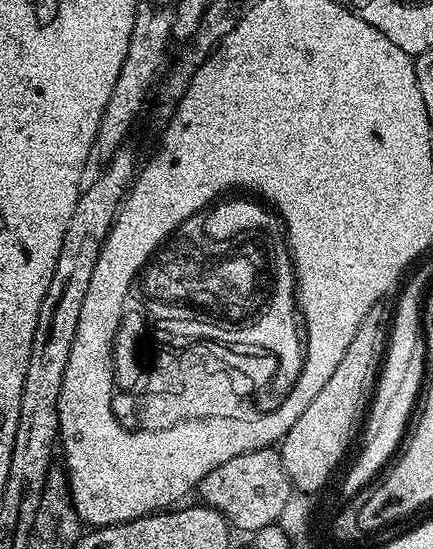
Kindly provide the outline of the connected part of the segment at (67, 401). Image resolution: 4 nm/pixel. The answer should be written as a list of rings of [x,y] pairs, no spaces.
[[[88,288],[84,304],[80,307],[80,320],[76,320],[76,340],[72,340],[72,352],[68,352],[68,368],[64,368],[64,384],[60,388],[60,424],[58,436],[60,450],[66,453],[64,469],[70,479],[70,495],[78,518],[87,527],[115,526],[131,522],[146,514],[157,514],[181,503],[186,493],[193,491],[212,468],[220,468],[224,460],[240,456],[244,452],[264,450],[281,443],[282,437],[292,428],[290,420],[278,420],[276,412],[266,412],[262,418],[203,418],[175,422],[159,432],[151,429],[134,431],[122,425],[114,414],[116,379],[114,363],[110,361],[110,338],[114,338],[114,326],[118,324],[118,310],[122,302],[110,294],[102,296],[100,288]]]

